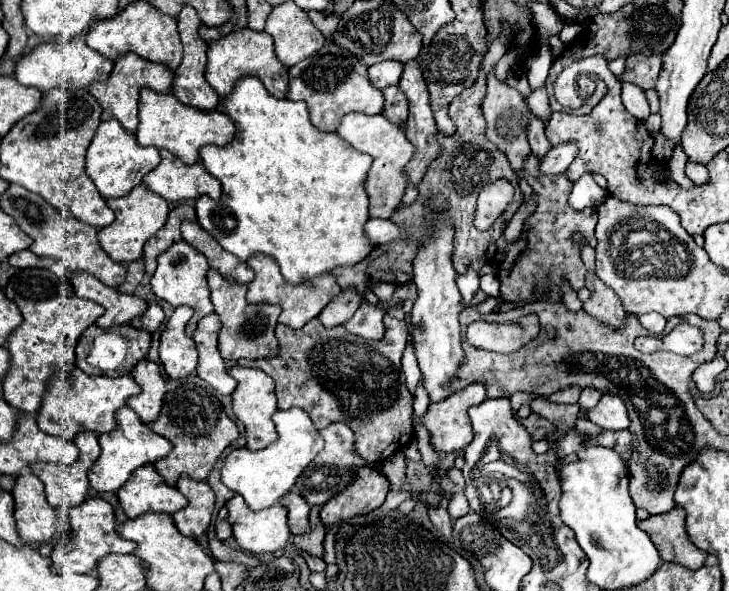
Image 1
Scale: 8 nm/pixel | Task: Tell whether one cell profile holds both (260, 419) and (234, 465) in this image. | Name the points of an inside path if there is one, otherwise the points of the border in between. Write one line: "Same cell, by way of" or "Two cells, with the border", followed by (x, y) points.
Two cells, with the border (246, 446), (252, 451), (259, 451), (277, 439), (276, 426), (272, 421), (272, 415), (278, 410)

